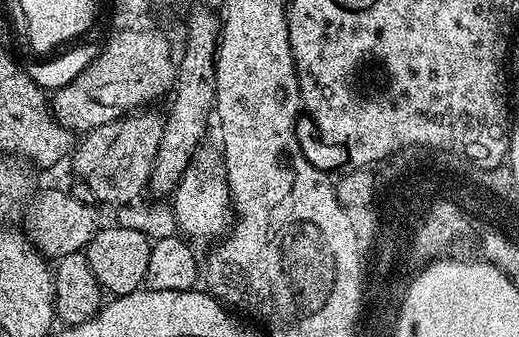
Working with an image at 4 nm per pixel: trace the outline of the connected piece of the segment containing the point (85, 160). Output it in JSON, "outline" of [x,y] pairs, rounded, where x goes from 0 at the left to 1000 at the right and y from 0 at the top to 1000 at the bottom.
{"outline":[[[270,326],[181,386],[164,389],[141,448],[143,504],[148,537],[170,546],[191,602],[241,614],[264,588],[287,549],[291,504],[306,448],[314,353],[289,326]]]}

